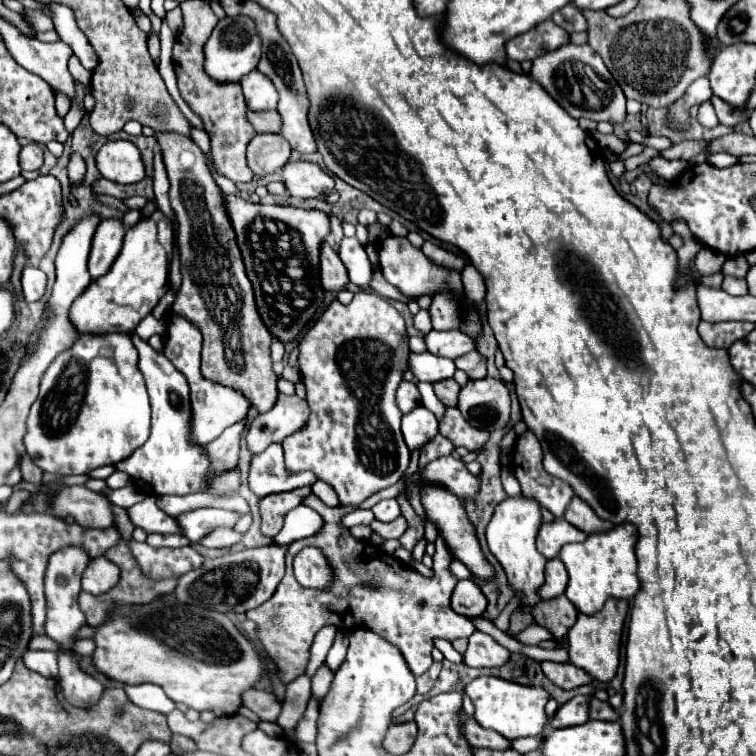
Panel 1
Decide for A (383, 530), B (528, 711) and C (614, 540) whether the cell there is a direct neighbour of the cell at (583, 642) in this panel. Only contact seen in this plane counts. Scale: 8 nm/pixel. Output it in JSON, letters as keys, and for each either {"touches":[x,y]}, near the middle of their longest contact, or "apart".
{"A":"apart","B":"apart","C":{"touches":[604,605]}}

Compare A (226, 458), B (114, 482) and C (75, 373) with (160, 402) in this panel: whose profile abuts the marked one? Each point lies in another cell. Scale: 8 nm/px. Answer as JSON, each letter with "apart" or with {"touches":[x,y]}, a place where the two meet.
{"A":{"touches":[212,461]},"B":{"touches":[126,474]},"C":{"touches":[148,398]}}

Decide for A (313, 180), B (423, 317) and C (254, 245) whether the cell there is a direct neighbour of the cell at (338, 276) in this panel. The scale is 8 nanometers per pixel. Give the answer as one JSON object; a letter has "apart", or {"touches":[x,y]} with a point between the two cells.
{"A":"apart","B":"apart","C":{"touches":[319,266]}}

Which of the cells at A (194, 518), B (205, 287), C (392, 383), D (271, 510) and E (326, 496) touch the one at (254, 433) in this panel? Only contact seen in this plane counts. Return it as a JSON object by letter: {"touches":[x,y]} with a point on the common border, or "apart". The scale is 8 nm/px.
{"A":"apart","B":{"touches":[272,405]},"C":{"touches":[306,421]},"D":"apart","E":"apart"}

